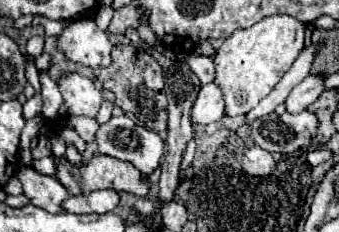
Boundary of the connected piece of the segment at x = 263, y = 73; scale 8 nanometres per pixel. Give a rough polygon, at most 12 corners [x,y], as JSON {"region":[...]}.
{"region":[[267,16],[215,54],[225,116],[265,98],[303,50],[305,24]]}

